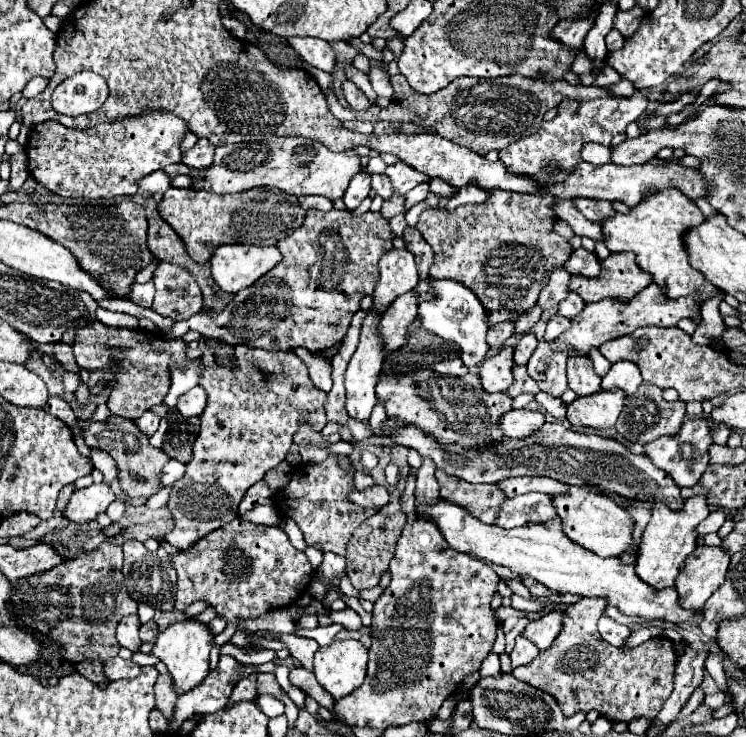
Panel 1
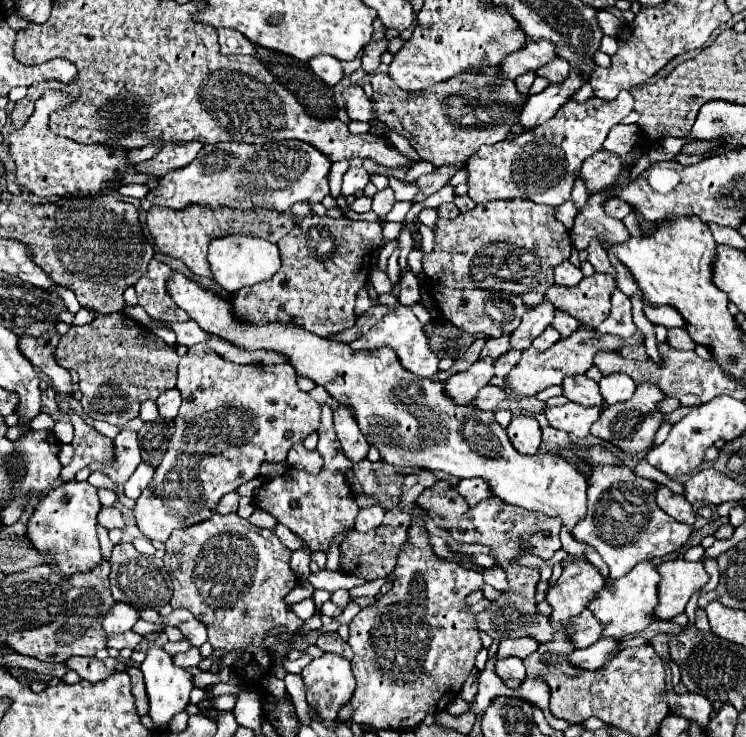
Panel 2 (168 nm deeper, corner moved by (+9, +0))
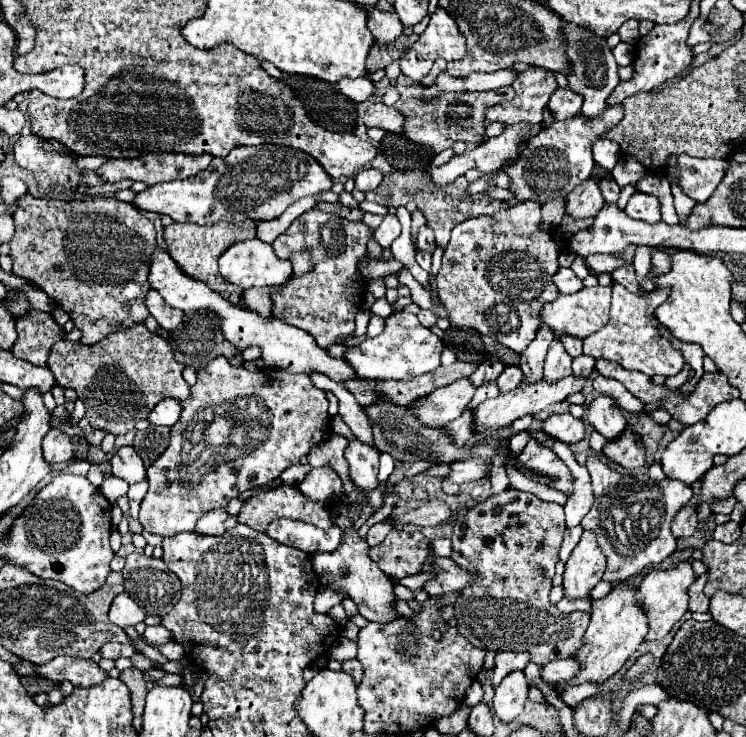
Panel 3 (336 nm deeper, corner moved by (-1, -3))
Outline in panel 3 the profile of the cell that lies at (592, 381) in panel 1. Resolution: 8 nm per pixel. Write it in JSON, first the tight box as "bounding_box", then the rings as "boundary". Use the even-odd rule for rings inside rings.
{"bounding_box":[587,395,627,441],"boundary":[[[605,395],[597,397],[589,405],[587,419],[593,425],[593,429],[599,431],[607,441],[619,439],[627,427],[627,421],[625,421],[621,409],[617,409],[615,401],[611,397],[605,397]]]}

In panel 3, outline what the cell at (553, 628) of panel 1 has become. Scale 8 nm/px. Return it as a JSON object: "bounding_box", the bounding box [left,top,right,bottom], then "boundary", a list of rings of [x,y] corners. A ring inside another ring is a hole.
{"bounding_box":[491,651,529,687],"boundary":[[[513,651],[497,653],[495,655],[493,675],[491,675],[491,685],[497,687],[505,675],[509,675],[511,671],[523,671],[527,663],[529,663],[529,655],[527,653],[513,653]]]}

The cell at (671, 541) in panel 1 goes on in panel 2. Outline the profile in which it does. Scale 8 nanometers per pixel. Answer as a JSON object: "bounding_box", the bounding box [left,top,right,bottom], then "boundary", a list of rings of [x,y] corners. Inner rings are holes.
{"bounding_box":[589,560,661,640],"boundary":[[[643,560],[631,572],[627,572],[623,578],[613,580],[613,590],[603,588],[599,592],[597,600],[593,600],[593,604],[589,604],[589,610],[605,626],[605,636],[613,636],[613,638],[621,640],[623,636],[637,634],[649,626],[649,616],[655,610],[657,600],[659,600],[659,590],[657,590],[659,580],[661,580],[661,576],[659,576],[655,564],[651,560]]]}

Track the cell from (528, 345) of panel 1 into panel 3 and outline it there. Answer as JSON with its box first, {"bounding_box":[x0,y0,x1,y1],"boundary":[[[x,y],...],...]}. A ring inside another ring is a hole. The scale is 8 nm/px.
{"bounding_box":[497,367,523,393],"boundary":[[[505,367],[505,371],[497,377],[499,393],[509,393],[509,391],[513,391],[515,387],[519,387],[521,375],[523,375],[523,373],[519,371],[519,367]]]}

